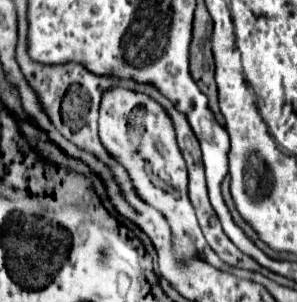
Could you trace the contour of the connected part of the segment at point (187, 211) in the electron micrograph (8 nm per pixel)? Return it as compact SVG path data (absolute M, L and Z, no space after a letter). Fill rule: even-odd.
M108 87L100 103L100 141L102 145L128 169L128 175L138 191L138 195L164 213L172 225L172 239L176 249L176 259L186 259L190 255L200 255L218 269L228 269L228 265L216 255L208 245L198 225L194 207L188 197L188 169L184 155L176 141L176 131L166 109L150 95L136 93L124 87Z

